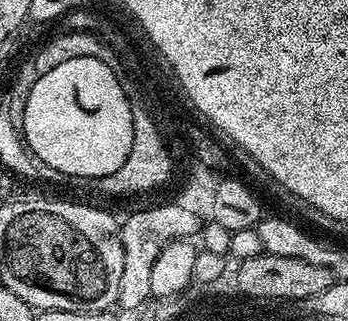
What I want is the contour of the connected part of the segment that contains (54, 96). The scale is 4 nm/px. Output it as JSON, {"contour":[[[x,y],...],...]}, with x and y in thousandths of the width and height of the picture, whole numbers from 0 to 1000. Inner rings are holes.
{"contour":[[[201,181],[201,193],[178,193],[178,206],[155,206],[132,231],[106,237],[89,274],[80,277],[78,299],[66,312],[80,324],[80,436],[92,436],[92,461],[103,461],[103,477],[126,486],[138,511],[161,511],[161,523],[181,536],[322,536],[322,523],[342,523],[362,505],[365,483],[374,480],[379,433],[385,430],[385,393],[379,389],[376,330],[368,327],[362,293],[345,265],[348,240],[325,224],[319,196],[284,187],[282,181]]]}

